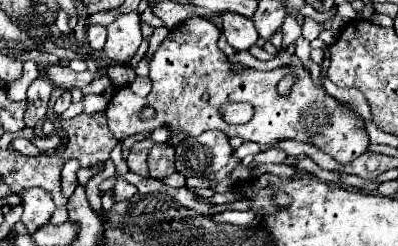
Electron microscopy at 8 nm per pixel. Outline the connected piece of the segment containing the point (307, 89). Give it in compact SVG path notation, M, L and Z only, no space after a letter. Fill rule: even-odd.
M191 17L183 25L173 29L151 59L151 93L147 97L137 97L131 87L125 85L111 97L107 109L107 125L115 139L123 141L137 133L155 131L157 127L167 127L171 131L169 137L177 137L181 133L187 137L197 137L209 129L221 129L229 137L239 135L245 141L255 141L261 145L271 145L281 139L311 141L341 165L351 163L367 151L369 137L361 129L359 115L327 95L323 89L317 89L307 69L295 69L287 65L273 71L243 69L235 73L233 63L217 47L219 37L221 31L203 17ZM287 75L293 75L295 83L287 95L279 95L277 85ZM205 91L211 97L207 103L201 101L201 95ZM225 103L251 103L253 119L245 125L227 125L221 115L221 107ZM143 105L151 105L157 111L155 119L139 119L139 111ZM173 117L177 119L177 123L173 123Z

